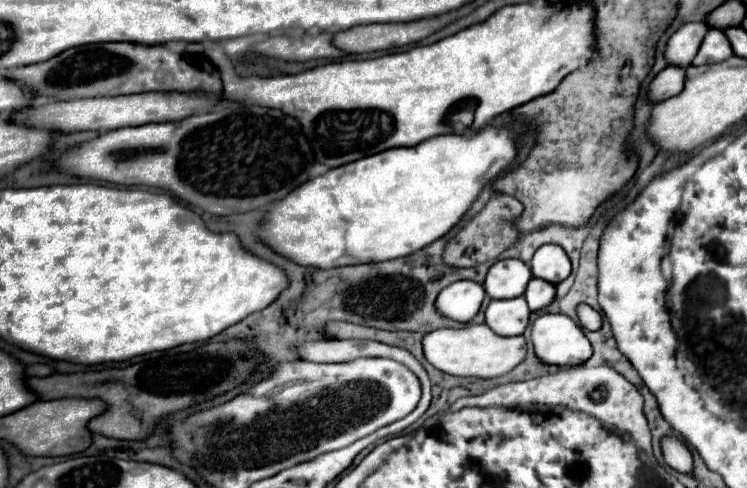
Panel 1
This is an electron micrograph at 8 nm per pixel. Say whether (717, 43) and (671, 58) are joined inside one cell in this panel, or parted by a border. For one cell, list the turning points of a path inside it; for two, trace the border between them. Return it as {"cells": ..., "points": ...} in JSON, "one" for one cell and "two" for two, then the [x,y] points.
{"cells":"two","points":[[692,64],[694,57],[700,50],[700,45],[706,33],[711,28]]}

